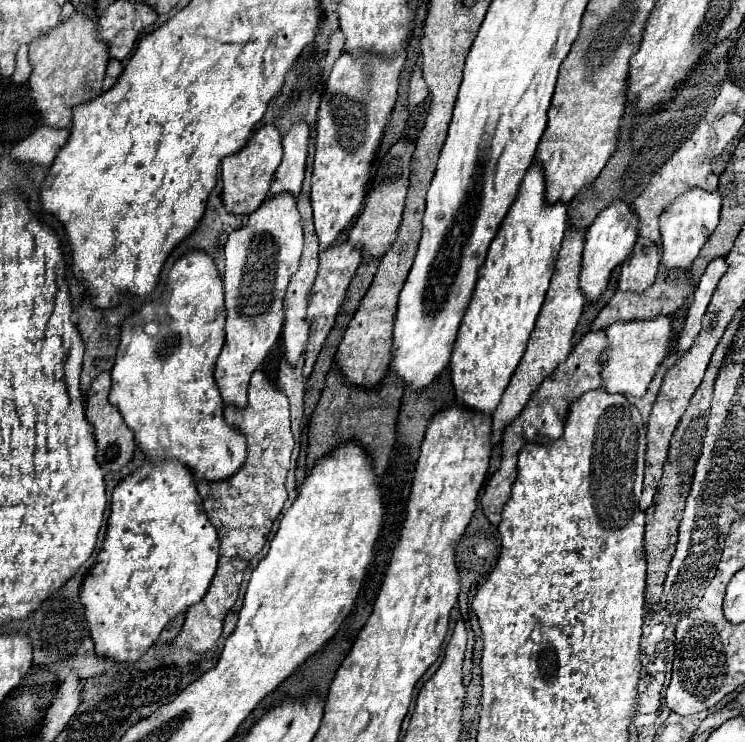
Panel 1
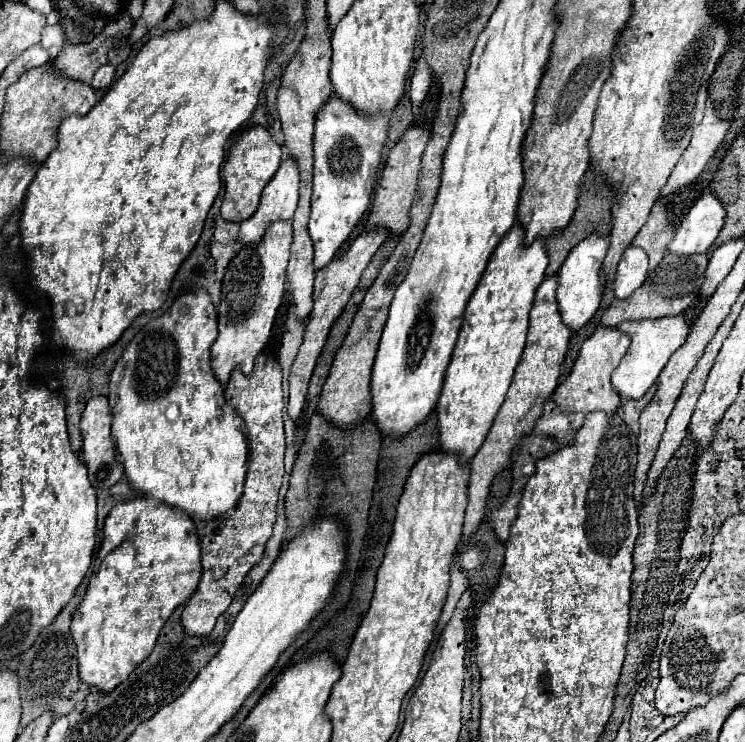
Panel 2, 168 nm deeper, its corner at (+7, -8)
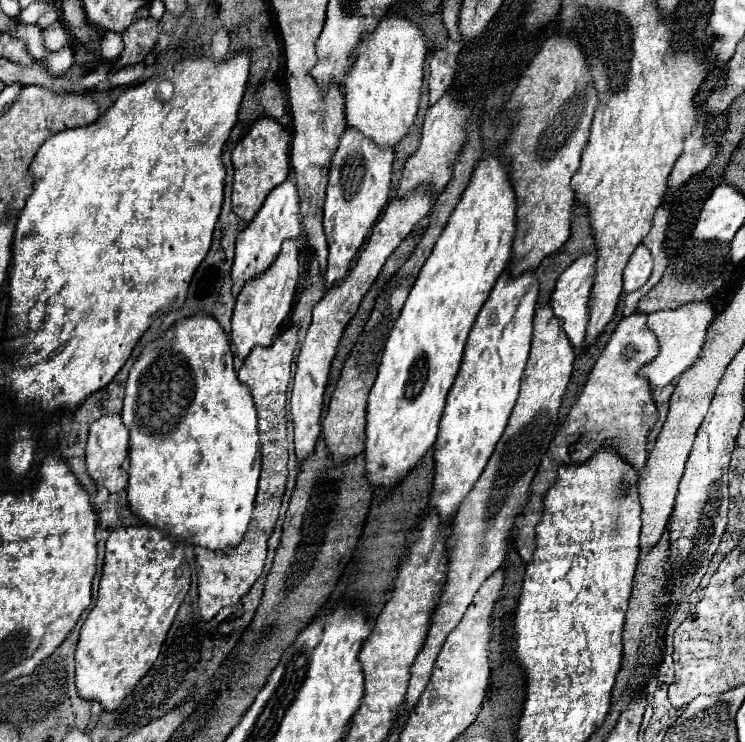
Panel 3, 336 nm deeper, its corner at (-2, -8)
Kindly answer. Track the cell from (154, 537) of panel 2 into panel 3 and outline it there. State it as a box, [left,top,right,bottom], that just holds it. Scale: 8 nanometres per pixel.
[76,526,190,712]

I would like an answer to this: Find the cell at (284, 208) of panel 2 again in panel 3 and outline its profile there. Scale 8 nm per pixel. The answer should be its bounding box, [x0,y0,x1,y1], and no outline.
[232,178,300,288]

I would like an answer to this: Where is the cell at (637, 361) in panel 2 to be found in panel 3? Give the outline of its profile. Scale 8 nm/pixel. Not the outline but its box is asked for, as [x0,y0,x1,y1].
[642,300,714,386]

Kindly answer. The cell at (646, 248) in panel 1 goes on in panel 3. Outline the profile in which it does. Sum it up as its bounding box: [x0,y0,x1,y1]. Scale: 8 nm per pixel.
[624,244,652,292]

